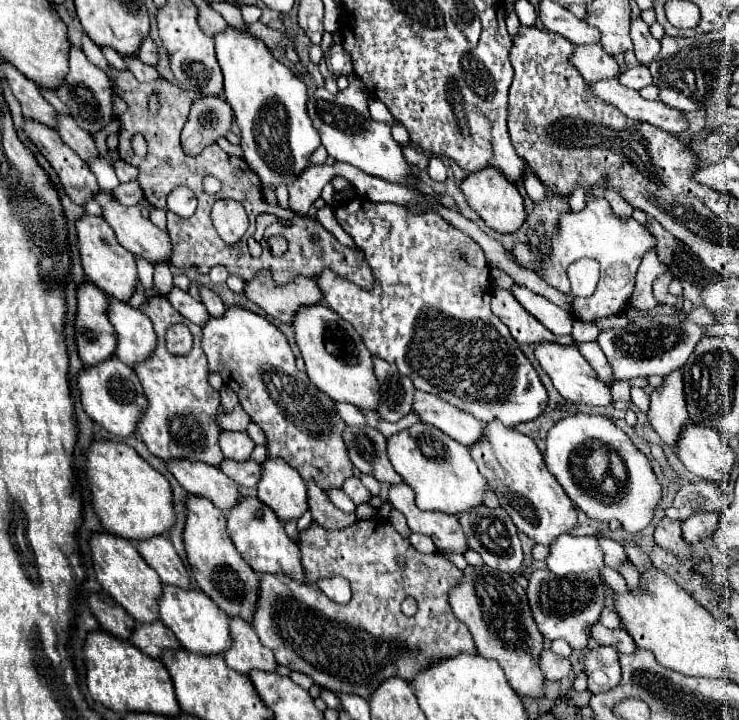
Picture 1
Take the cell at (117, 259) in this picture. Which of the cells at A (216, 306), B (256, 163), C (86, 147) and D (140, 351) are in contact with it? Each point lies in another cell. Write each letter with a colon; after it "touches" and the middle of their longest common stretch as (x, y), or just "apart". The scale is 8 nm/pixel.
A: apart
B: apart
C: apart
D: touches (117, 300)

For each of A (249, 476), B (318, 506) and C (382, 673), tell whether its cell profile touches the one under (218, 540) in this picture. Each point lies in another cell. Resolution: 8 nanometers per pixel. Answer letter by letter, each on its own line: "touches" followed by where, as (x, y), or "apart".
A: apart
B: apart
C: touches (258, 598)

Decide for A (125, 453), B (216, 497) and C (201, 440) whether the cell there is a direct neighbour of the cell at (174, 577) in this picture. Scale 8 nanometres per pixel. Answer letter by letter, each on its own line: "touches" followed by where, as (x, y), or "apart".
A: touches (150, 538)
B: apart
C: apart

